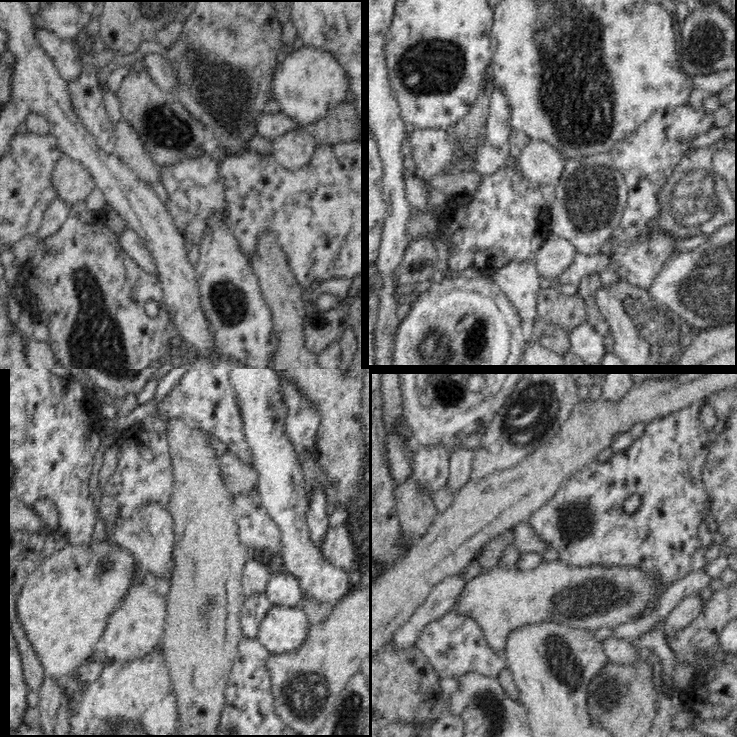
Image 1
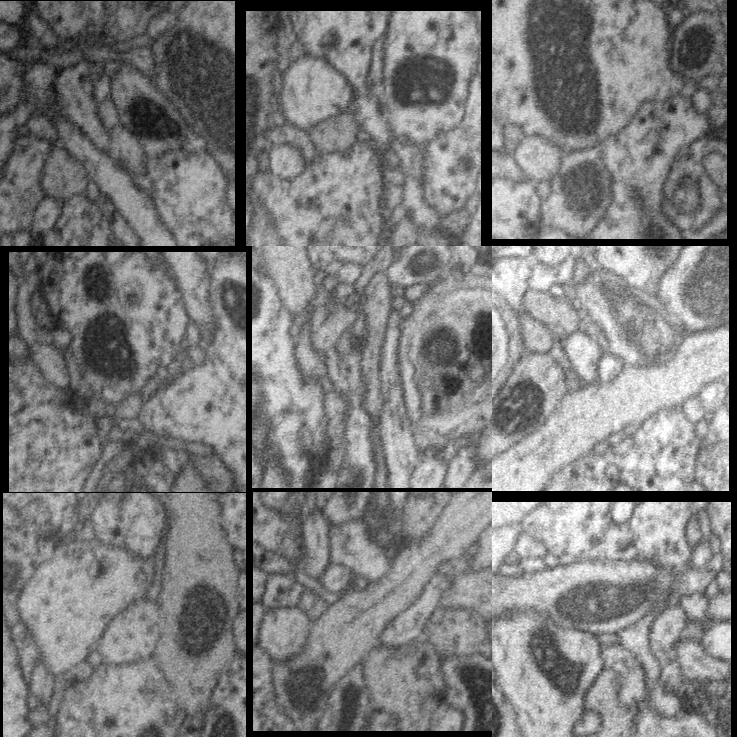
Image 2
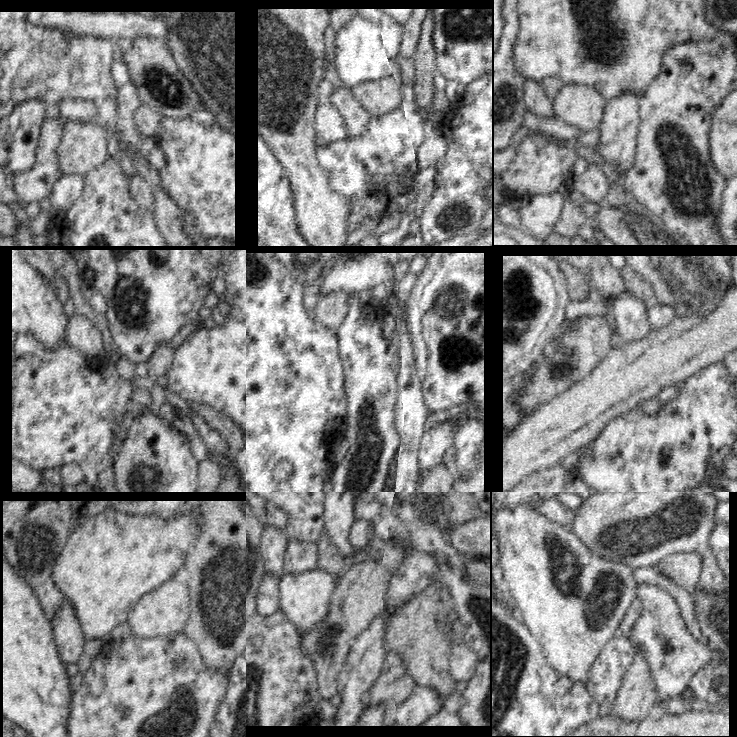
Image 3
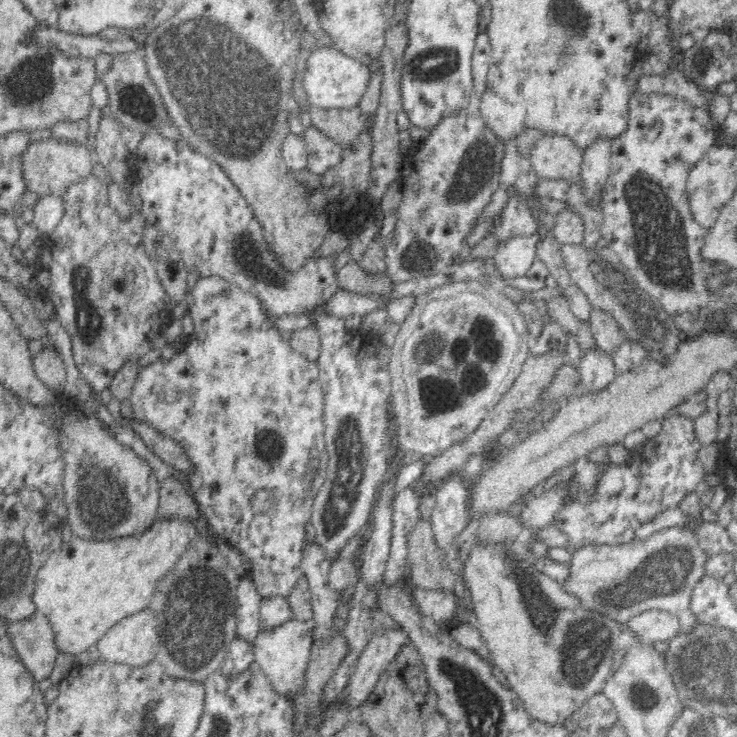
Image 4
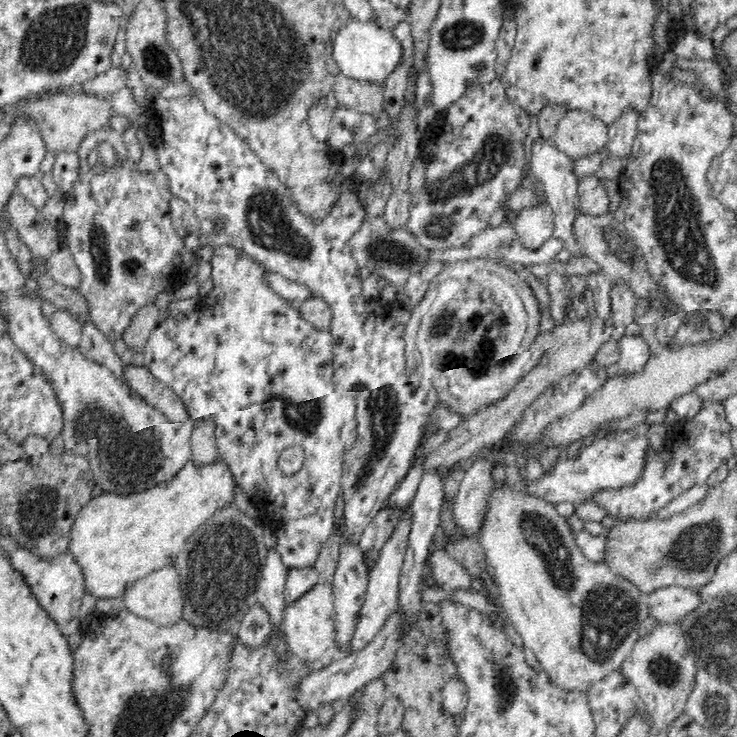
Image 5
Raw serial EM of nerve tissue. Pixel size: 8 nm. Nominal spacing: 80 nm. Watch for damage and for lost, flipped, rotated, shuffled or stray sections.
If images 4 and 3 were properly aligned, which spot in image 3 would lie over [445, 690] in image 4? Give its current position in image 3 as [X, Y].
[471, 624]

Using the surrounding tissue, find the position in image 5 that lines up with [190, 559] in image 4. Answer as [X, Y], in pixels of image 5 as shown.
[218, 516]

